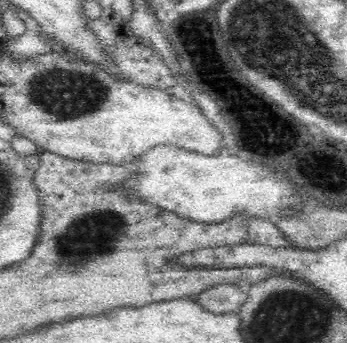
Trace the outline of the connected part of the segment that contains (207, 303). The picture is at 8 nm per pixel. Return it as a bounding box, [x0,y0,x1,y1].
[194,284,248,314]

